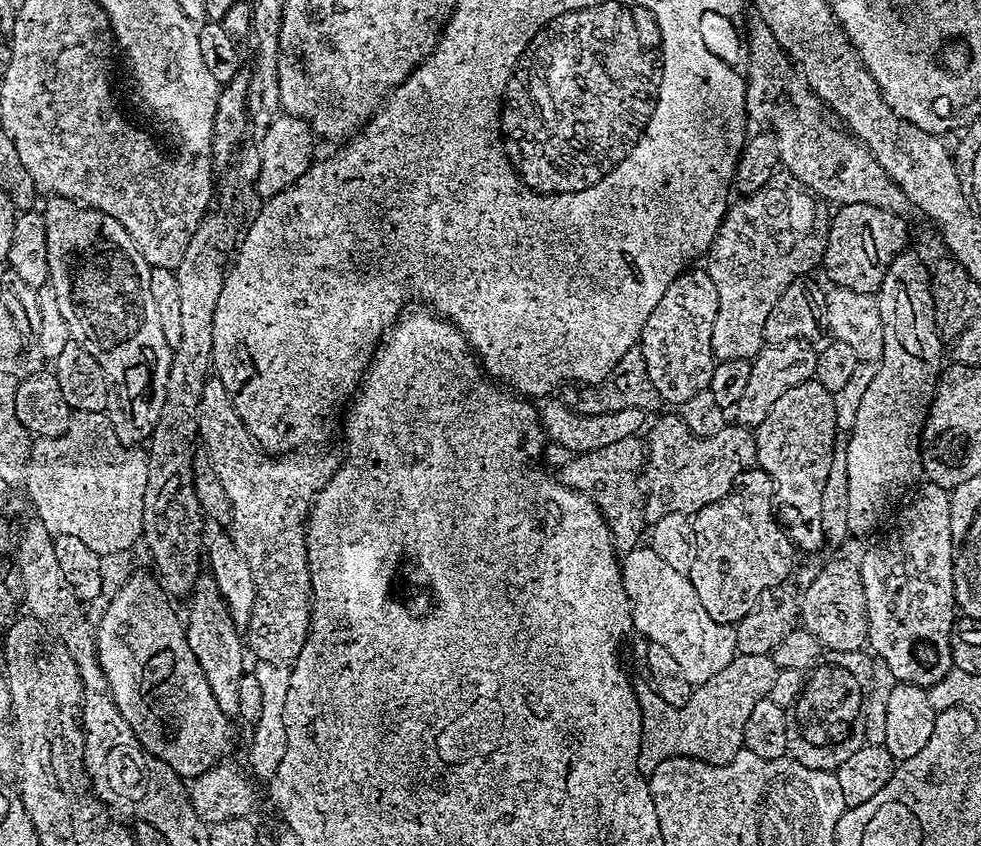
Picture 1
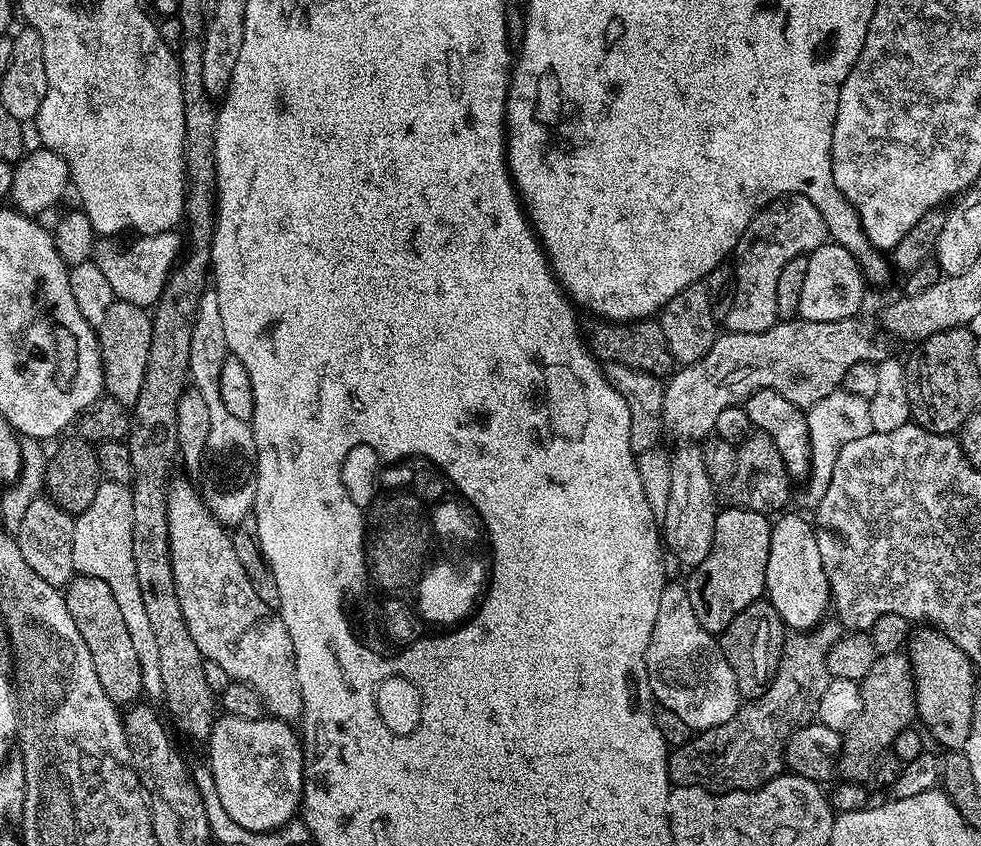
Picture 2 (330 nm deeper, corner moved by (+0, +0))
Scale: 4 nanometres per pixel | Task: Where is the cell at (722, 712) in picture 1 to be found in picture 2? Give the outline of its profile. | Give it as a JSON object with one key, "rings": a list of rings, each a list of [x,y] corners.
{"rings":[[[825,618],[815,628],[792,634],[784,641],[784,649],[778,662],[778,670],[766,690],[757,700],[741,703],[740,709],[722,726],[697,731],[682,746],[671,749],[668,754],[668,778],[681,788],[706,788],[709,790],[751,790],[770,782],[785,771],[784,748],[793,732],[805,723],[810,709],[822,698],[829,682],[828,651],[842,635],[842,625],[835,618]]]}

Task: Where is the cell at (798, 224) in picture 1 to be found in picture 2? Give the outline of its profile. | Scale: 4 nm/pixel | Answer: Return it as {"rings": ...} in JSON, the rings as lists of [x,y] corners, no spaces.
{"rings":[[[793,194],[771,200],[761,212],[756,213],[756,217],[746,226],[735,246],[734,267],[737,290],[730,312],[722,321],[723,327],[738,334],[758,334],[762,330],[770,330],[770,326],[778,323],[774,298],[778,291],[778,274],[782,274],[782,266],[786,266],[792,258],[813,252],[819,244],[825,243],[828,239],[828,223],[822,218],[818,206],[810,202],[810,198]]]}

